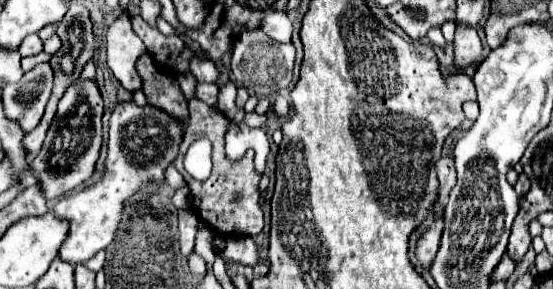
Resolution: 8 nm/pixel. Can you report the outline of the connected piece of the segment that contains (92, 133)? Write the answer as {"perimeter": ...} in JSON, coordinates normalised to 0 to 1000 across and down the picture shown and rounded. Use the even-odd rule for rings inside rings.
{"perimeter":[[[168,284],[132,291],[121,304],[114,346],[107,353],[103,401],[85,450],[78,512],[56,567],[56,588],[67,609],[71,651],[85,692],[103,692],[125,671],[168,602],[183,519],[183,401],[186,346]]]}

